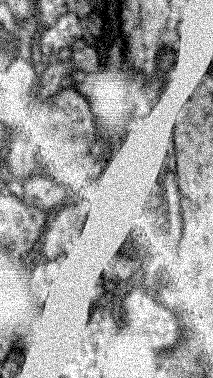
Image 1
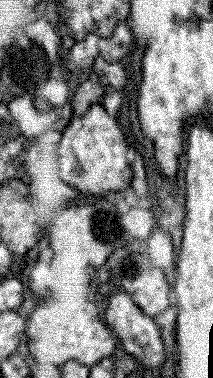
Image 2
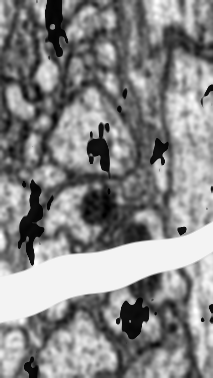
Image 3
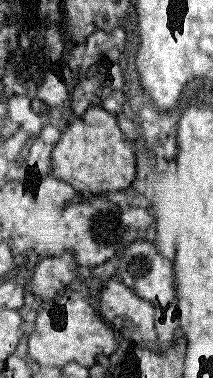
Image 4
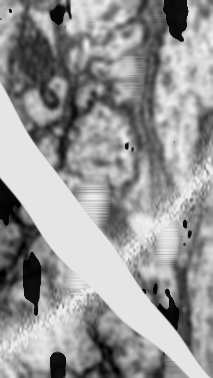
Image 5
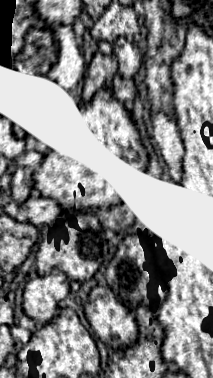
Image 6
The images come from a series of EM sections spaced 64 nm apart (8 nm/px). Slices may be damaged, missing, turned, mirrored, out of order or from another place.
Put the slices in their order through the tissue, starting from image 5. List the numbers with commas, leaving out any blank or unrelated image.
5, 2, 4, 1, 3, 6

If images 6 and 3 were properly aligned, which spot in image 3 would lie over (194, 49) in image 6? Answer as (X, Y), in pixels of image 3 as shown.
(174, 54)

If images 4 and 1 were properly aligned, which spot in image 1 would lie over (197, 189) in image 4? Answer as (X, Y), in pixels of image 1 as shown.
(195, 182)

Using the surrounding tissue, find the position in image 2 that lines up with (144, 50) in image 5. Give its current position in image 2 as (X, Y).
(134, 60)

